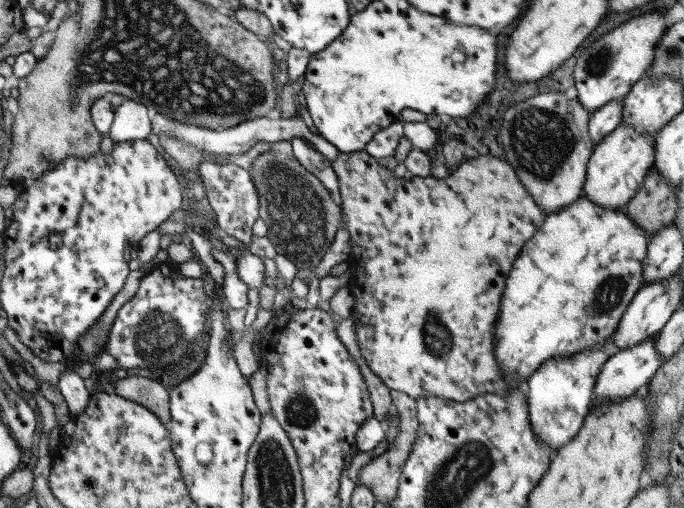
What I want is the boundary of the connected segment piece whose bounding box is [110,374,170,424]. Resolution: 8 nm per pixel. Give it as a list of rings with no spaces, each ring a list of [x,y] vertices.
[[[129,374],[122,379],[115,379],[110,391],[147,408],[161,422],[167,424],[170,417],[168,388],[150,376]]]

